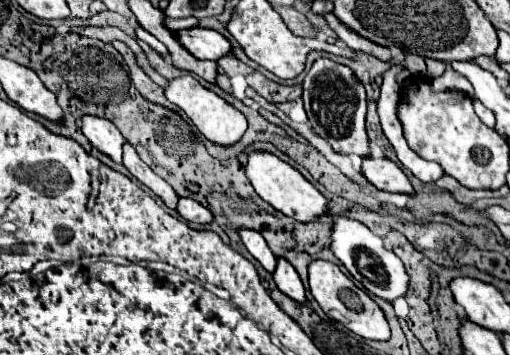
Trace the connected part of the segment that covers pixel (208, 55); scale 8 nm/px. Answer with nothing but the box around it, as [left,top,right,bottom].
[175,27,231,61]

